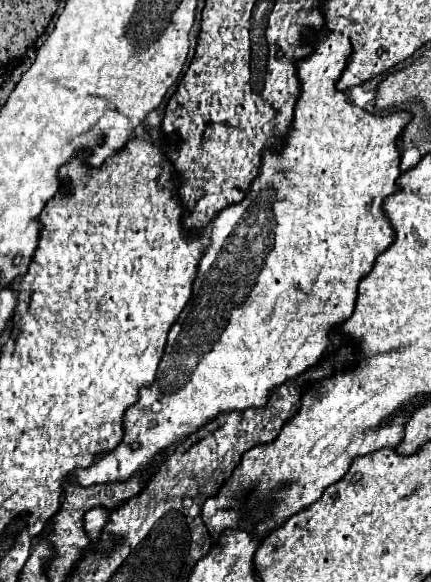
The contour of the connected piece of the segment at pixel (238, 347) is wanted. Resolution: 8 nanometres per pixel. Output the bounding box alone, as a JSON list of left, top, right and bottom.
[67,31,409,487]

